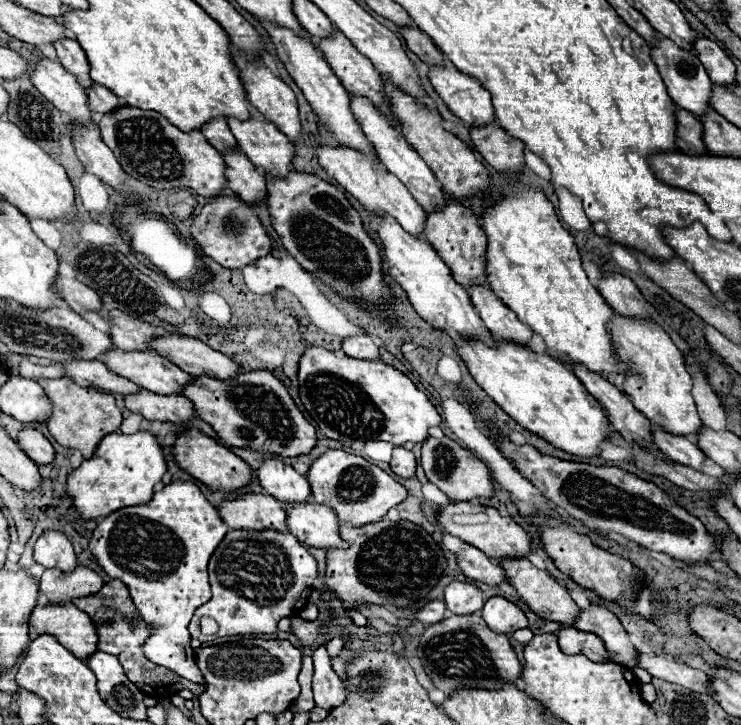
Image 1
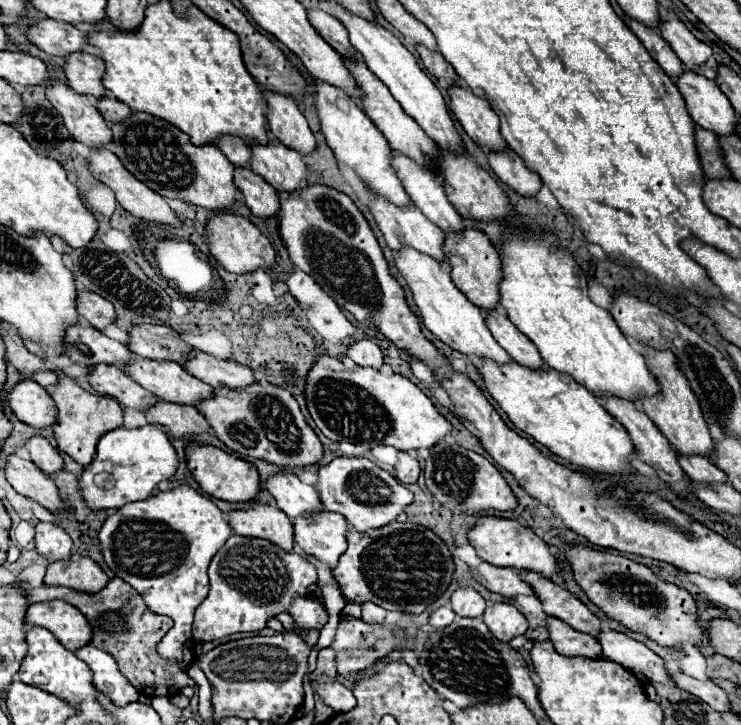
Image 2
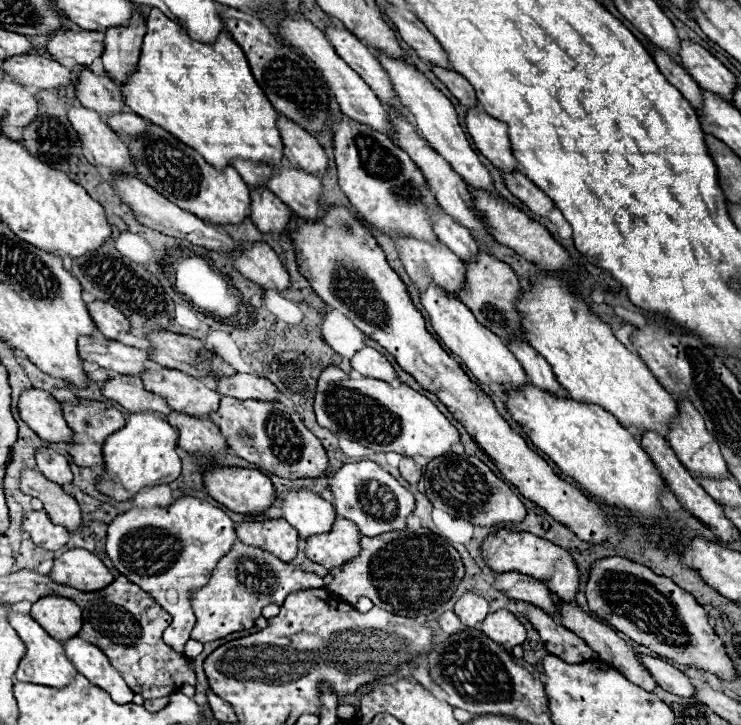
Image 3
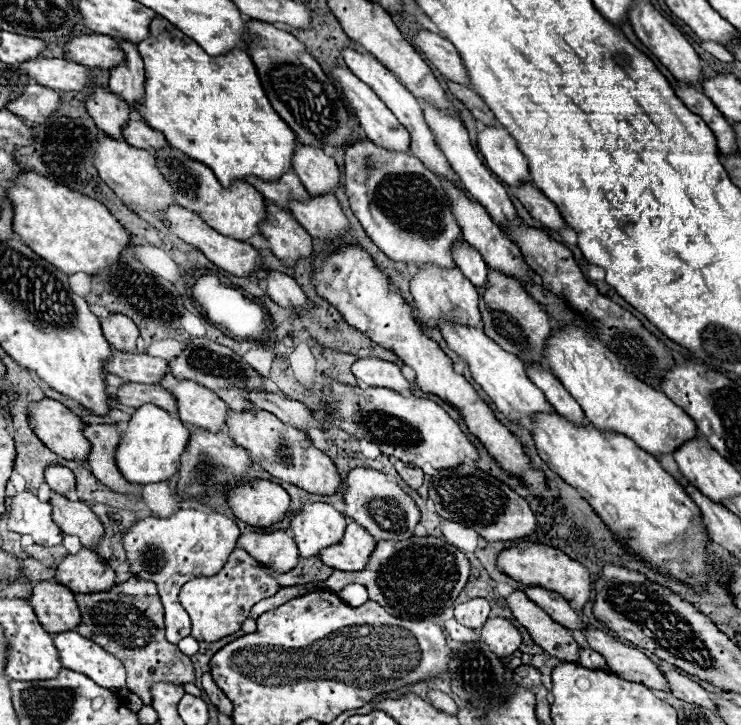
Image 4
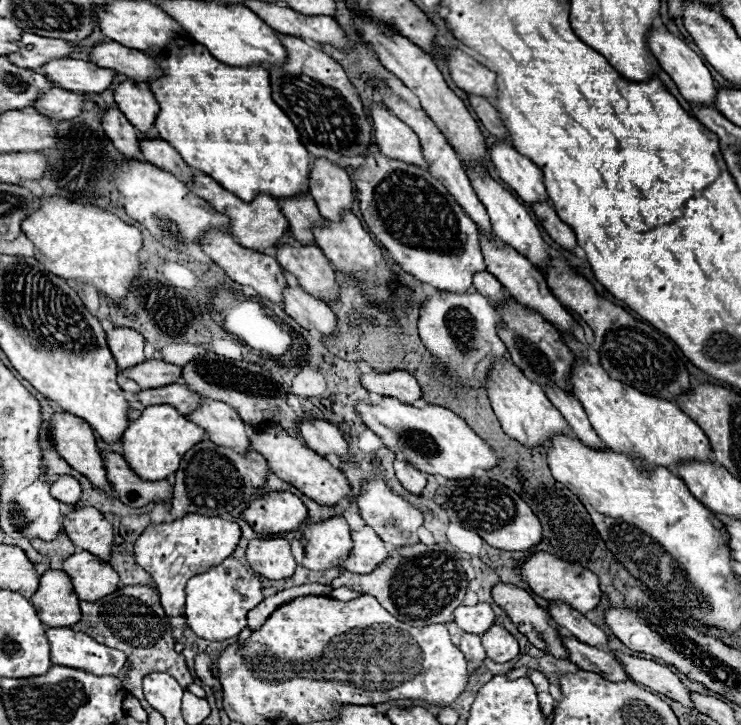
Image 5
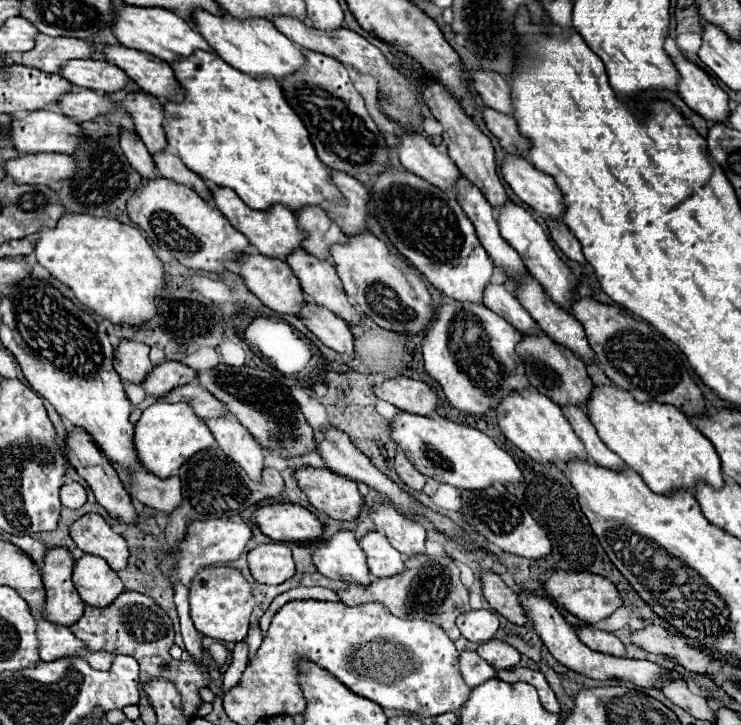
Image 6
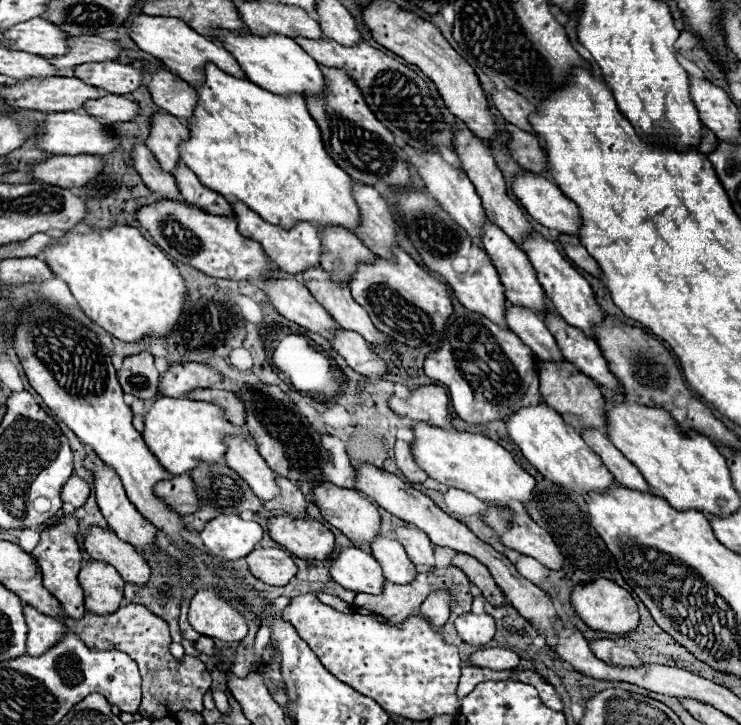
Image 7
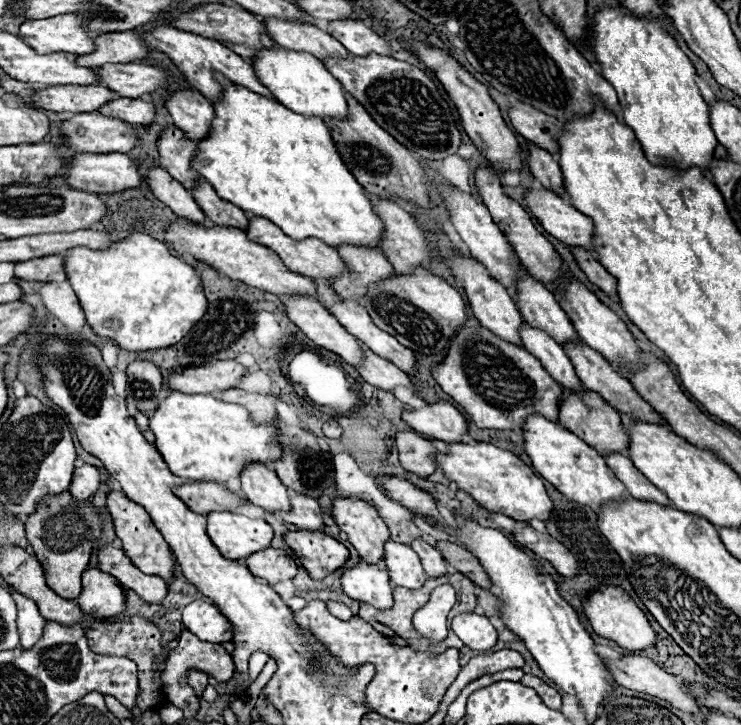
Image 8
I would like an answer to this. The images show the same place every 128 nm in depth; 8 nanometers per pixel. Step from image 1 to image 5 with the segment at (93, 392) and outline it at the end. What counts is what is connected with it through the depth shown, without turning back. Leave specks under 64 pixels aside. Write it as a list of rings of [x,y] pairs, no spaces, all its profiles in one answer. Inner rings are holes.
[[[102,450],[102,460],[106,468],[108,482],[112,490],[118,494],[118,500],[130,508],[140,508],[152,500],[168,502],[172,496],[172,488],[166,480],[160,482],[144,482],[140,480],[126,464],[122,454]]]

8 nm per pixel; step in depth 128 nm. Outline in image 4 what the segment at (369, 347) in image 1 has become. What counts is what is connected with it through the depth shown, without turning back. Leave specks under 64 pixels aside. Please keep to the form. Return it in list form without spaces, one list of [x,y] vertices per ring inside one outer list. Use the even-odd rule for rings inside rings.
[[[376,356],[358,358],[352,364],[352,372],[358,380],[362,380],[368,386],[384,386],[400,394],[410,394],[410,382],[402,376],[400,368],[382,358],[376,358]]]

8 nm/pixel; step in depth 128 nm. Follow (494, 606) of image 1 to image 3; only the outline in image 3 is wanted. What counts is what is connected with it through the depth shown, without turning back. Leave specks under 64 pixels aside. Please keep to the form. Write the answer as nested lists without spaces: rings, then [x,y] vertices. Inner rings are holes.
[[[506,608],[490,612],[482,622],[482,630],[488,638],[502,644],[506,650],[512,650],[516,644],[526,640],[524,624]]]

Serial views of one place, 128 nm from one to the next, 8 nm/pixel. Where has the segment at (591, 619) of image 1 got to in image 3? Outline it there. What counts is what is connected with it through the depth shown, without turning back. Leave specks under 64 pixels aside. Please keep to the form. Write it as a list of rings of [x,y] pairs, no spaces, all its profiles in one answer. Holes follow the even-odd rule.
[[[636,652],[636,658],[644,664],[644,668],[648,668],[648,672],[652,672],[654,680],[664,690],[668,690],[668,692],[672,692],[676,696],[684,696],[684,698],[692,698],[694,696],[694,686],[690,684],[688,676],[684,676],[678,668],[674,668],[666,660],[654,658],[654,656],[646,656],[646,654],[640,654],[640,652]]]

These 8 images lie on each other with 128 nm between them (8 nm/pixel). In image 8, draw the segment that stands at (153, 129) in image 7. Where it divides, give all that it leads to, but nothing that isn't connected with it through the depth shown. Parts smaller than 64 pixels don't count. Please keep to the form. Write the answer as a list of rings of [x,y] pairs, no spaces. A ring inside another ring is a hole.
[[[168,126],[162,130],[156,144],[160,152],[160,166],[168,170],[174,180],[184,184],[186,190],[190,190],[198,178],[198,172],[192,168],[196,142],[186,138],[186,134],[180,128]]]

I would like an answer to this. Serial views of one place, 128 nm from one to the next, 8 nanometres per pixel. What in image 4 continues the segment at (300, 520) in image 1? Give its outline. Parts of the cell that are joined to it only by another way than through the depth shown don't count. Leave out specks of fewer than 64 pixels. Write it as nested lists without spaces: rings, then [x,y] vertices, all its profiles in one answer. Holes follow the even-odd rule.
[[[348,522],[340,544],[332,544],[332,548],[324,548],[324,552],[320,552],[318,558],[330,568],[344,572],[358,572],[364,570],[374,546],[376,540],[364,528],[360,528],[360,524]]]

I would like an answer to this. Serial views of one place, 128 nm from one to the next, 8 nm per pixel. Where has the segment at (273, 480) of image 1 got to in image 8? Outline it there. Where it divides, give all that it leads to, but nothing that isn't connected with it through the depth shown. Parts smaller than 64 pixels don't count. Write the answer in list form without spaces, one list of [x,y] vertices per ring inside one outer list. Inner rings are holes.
[[[360,560],[342,574],[342,590],[360,602],[368,602],[376,608],[392,608],[392,584],[388,570],[378,564],[368,564]]]

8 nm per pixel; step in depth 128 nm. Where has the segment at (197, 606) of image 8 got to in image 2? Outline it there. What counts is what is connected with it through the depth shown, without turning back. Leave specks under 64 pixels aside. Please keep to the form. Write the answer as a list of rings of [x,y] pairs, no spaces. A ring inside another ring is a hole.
[[[232,534],[220,552],[212,558],[210,594],[194,612],[192,634],[200,642],[212,642],[236,632],[256,632],[266,628],[266,622],[286,612],[294,596],[306,594],[310,584],[316,584],[316,566],[300,554],[284,552],[270,540],[246,538]]]

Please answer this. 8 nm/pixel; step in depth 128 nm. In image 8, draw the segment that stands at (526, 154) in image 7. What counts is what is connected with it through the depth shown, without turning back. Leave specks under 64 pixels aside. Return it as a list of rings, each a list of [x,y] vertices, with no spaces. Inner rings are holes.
[[[528,142],[528,168],[532,176],[548,190],[554,190],[556,194],[564,196],[562,188],[562,170],[558,162],[552,158],[552,154],[544,154],[544,148],[538,148],[536,144]]]

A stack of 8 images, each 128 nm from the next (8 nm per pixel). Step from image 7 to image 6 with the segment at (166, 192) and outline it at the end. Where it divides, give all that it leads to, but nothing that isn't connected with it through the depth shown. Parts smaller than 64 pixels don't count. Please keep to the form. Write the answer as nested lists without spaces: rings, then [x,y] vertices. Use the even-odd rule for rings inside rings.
[[[122,128],[120,136],[118,136],[118,144],[124,152],[124,156],[128,158],[128,162],[132,164],[132,168],[142,176],[142,178],[158,178],[156,166],[152,162],[150,152],[146,150],[146,146],[142,144],[142,140],[138,138],[138,134],[134,130]]]

